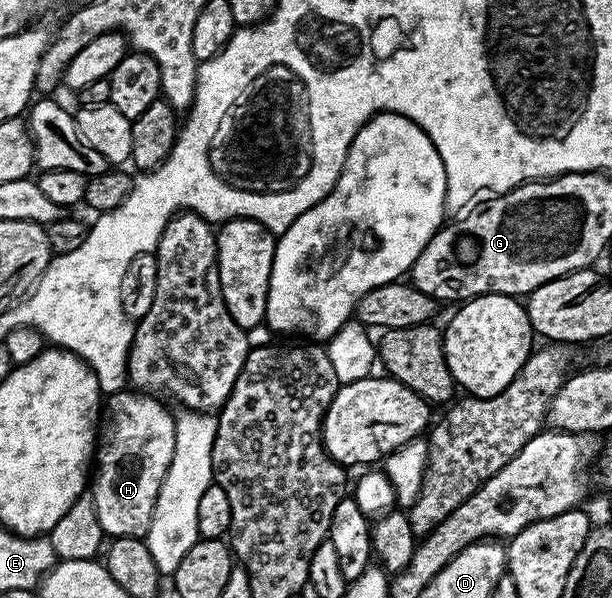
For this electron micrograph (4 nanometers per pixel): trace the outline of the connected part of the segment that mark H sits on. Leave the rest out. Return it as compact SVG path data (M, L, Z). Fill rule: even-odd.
M129 388L118 389L103 402L103 413L99 418L99 437L95 443L95 477L91 482L91 495L98 513L98 523L104 535L114 538L144 539L149 533L153 509L159 496L159 488L169 471L171 456L175 452L174 415L169 415L166 403L154 400Z

